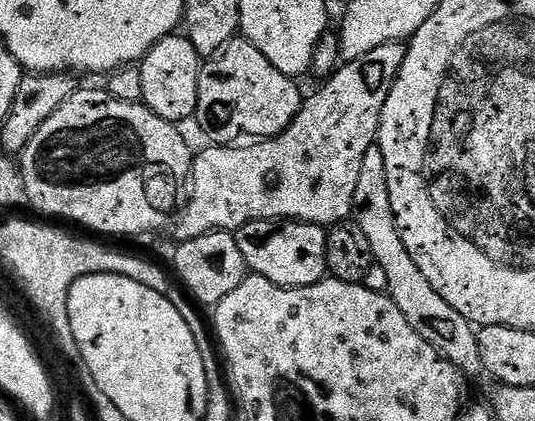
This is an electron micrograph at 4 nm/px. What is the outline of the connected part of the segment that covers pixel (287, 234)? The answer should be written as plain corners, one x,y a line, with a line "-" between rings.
255,219
234,232
237,249
245,257
248,272
265,277
279,287
308,287
317,285
328,278
327,269
327,231
318,223
280,221
278,219

